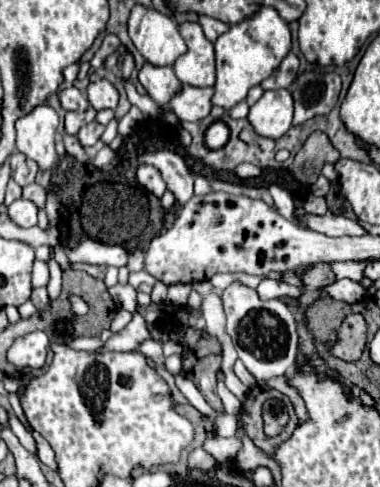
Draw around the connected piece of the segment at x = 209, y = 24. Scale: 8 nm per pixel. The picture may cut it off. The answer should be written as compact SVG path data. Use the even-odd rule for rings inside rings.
M200 16L200 26L204 28L204 36L206 36L210 42L216 42L216 38L230 28L230 26L224 24L222 20L216 20L216 18L210 18L210 16Z

